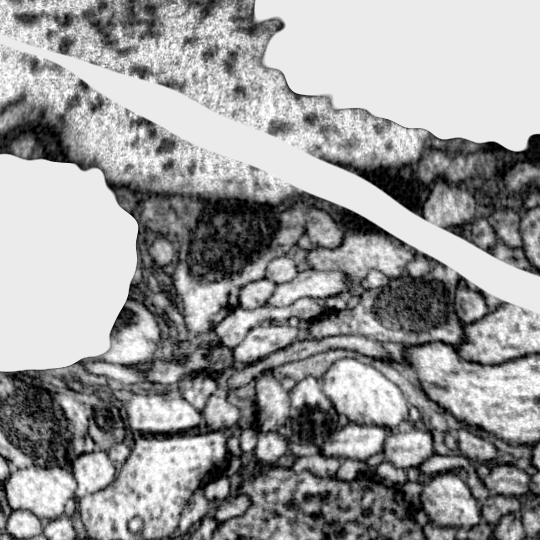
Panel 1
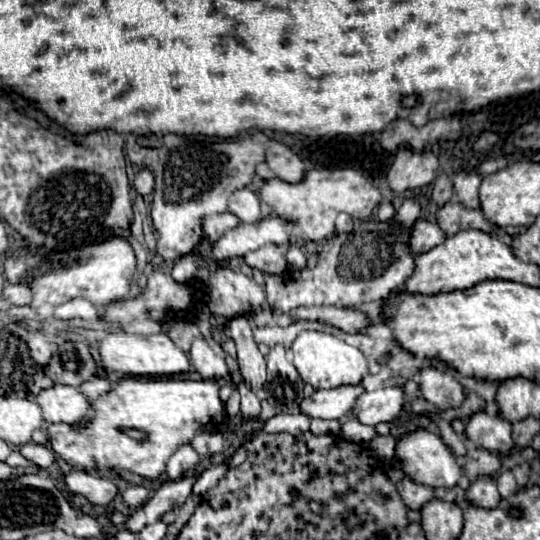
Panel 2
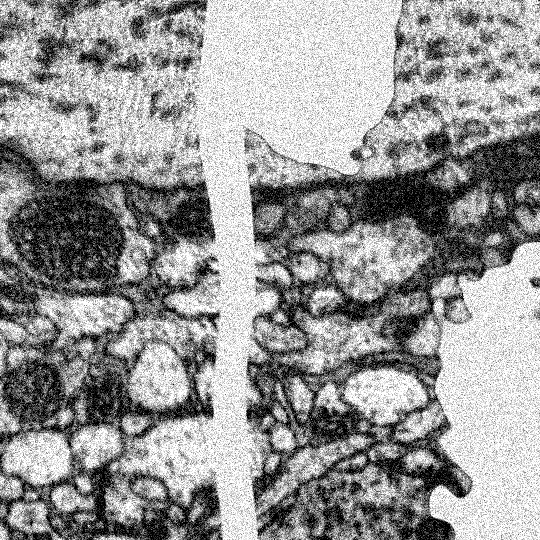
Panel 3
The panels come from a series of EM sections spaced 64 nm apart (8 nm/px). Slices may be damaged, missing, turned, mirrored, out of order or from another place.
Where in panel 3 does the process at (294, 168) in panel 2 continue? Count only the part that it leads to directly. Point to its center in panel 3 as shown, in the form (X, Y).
(339, 220)

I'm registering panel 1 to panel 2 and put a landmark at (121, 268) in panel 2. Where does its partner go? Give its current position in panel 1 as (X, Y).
(138, 337)

